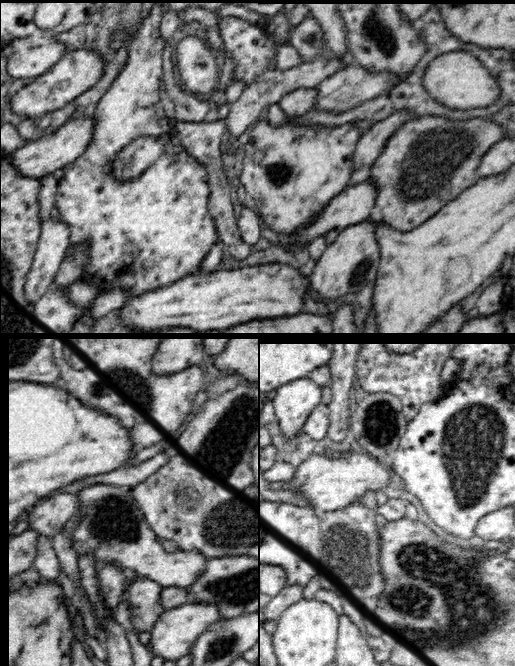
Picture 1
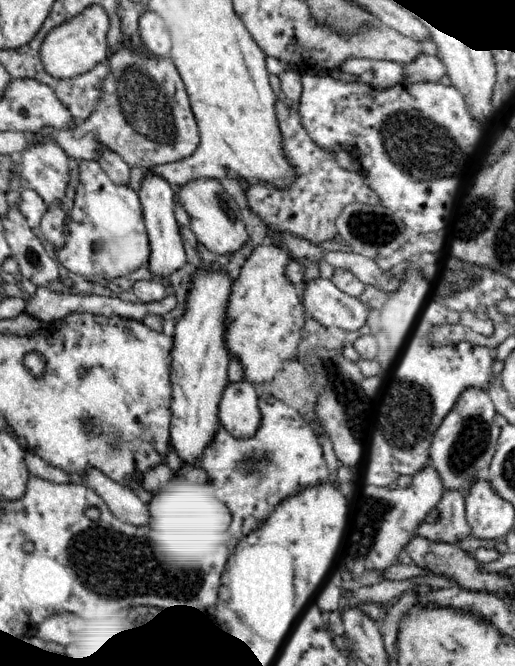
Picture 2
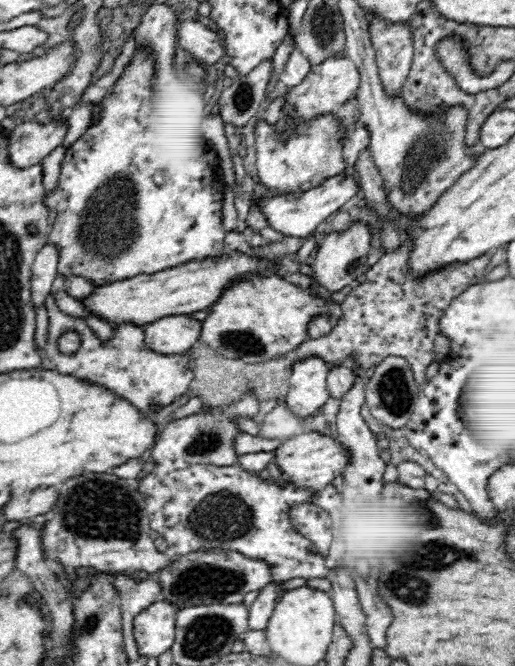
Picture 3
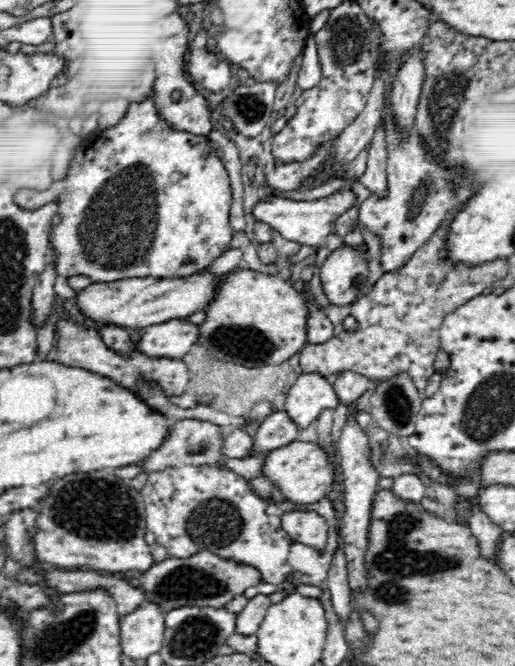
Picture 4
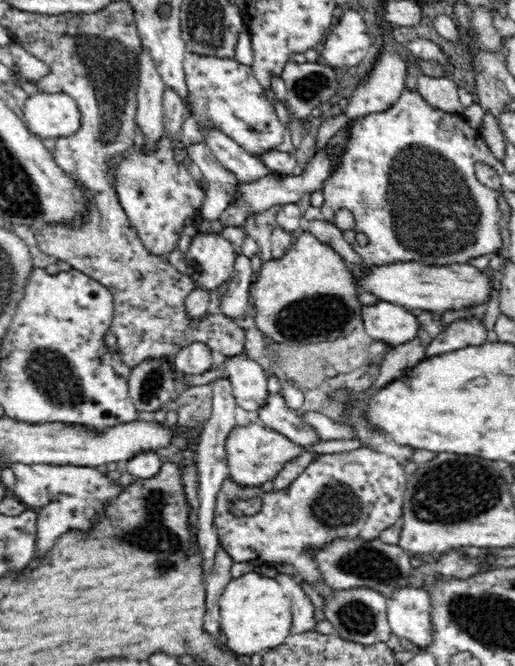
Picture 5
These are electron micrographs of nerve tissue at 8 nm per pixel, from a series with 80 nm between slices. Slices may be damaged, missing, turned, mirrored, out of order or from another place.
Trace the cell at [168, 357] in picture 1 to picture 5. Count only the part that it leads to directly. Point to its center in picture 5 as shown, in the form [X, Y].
[391, 326]

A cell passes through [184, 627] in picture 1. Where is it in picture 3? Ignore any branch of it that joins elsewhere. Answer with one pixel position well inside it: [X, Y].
[154, 628]

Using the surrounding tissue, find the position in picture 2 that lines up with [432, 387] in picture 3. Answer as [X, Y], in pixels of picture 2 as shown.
[385, 196]

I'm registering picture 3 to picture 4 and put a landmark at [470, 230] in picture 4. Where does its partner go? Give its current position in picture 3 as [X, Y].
[457, 220]

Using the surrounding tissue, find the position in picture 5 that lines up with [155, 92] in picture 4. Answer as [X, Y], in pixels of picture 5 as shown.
[394, 70]

